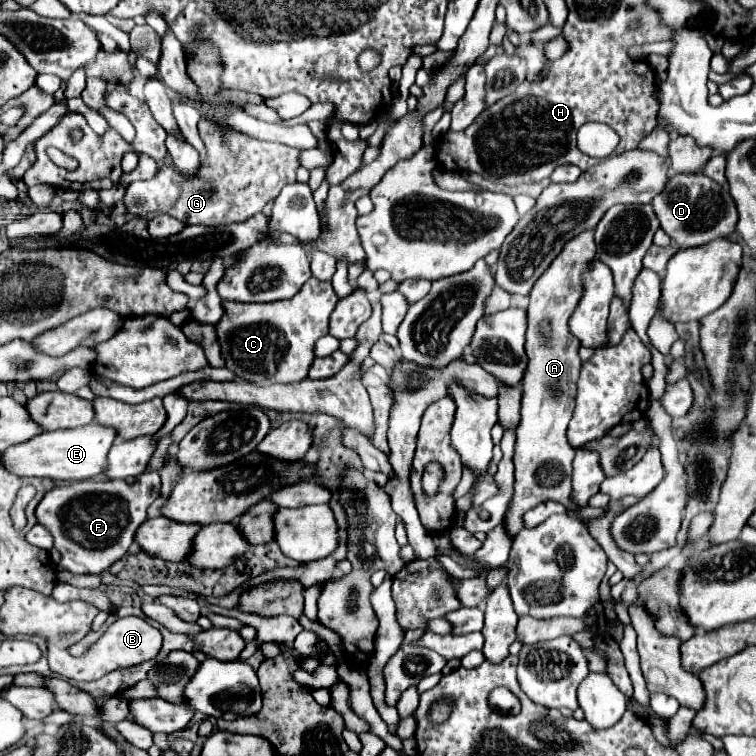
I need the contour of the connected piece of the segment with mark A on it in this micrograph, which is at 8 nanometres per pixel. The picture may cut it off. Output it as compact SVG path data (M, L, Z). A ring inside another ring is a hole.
M593 231L579 233L575 239L567 241L563 251L557 255L557 259L551 263L551 267L539 277L533 291L529 293L529 329L527 329L527 355L529 355L529 367L523 377L523 405L521 405L521 423L517 427L517 441L515 441L515 495L509 513L505 515L507 531L511 535L517 535L523 529L523 513L537 507L545 501L557 501L567 511L577 513L581 507L577 507L571 501L573 487L571 487L571 461L575 457L573 447L567 441L567 425L573 415L575 407L575 383L581 369L579 359L579 339L569 333L567 321L571 313L575 311L579 297L581 297L581 273L589 267L589 263L595 259L595 243L593 243Z

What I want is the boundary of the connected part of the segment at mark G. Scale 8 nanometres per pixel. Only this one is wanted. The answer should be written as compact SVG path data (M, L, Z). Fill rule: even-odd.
M201 121L201 133L209 165L199 167L197 177L189 181L179 177L173 167L163 165L159 175L151 181L131 183L125 191L127 213L145 219L153 219L157 213L167 213L185 225L229 225L259 213L285 185L295 183L301 151L281 143L259 141L233 129L219 129L207 121Z

